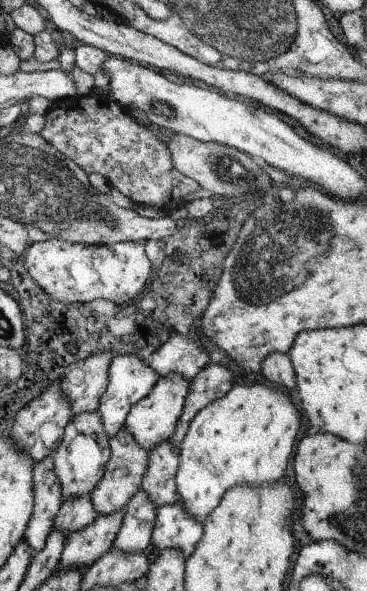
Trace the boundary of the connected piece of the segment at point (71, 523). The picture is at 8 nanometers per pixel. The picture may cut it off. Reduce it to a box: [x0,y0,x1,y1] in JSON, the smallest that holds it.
[52,494,98,537]

